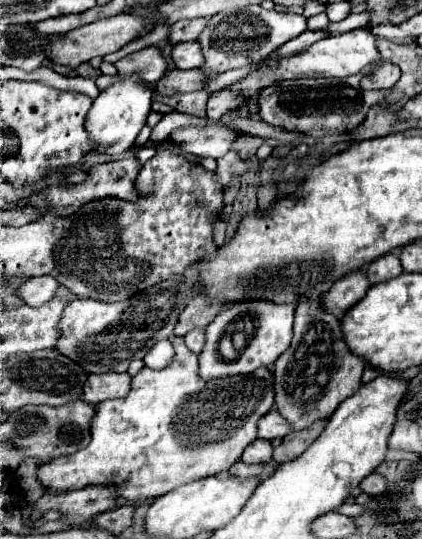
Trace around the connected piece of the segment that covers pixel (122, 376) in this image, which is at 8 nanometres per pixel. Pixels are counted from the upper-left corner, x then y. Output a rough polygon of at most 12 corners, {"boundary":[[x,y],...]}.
{"boundary":[[128,373],[88,375],[82,399],[96,405],[126,397]]}

